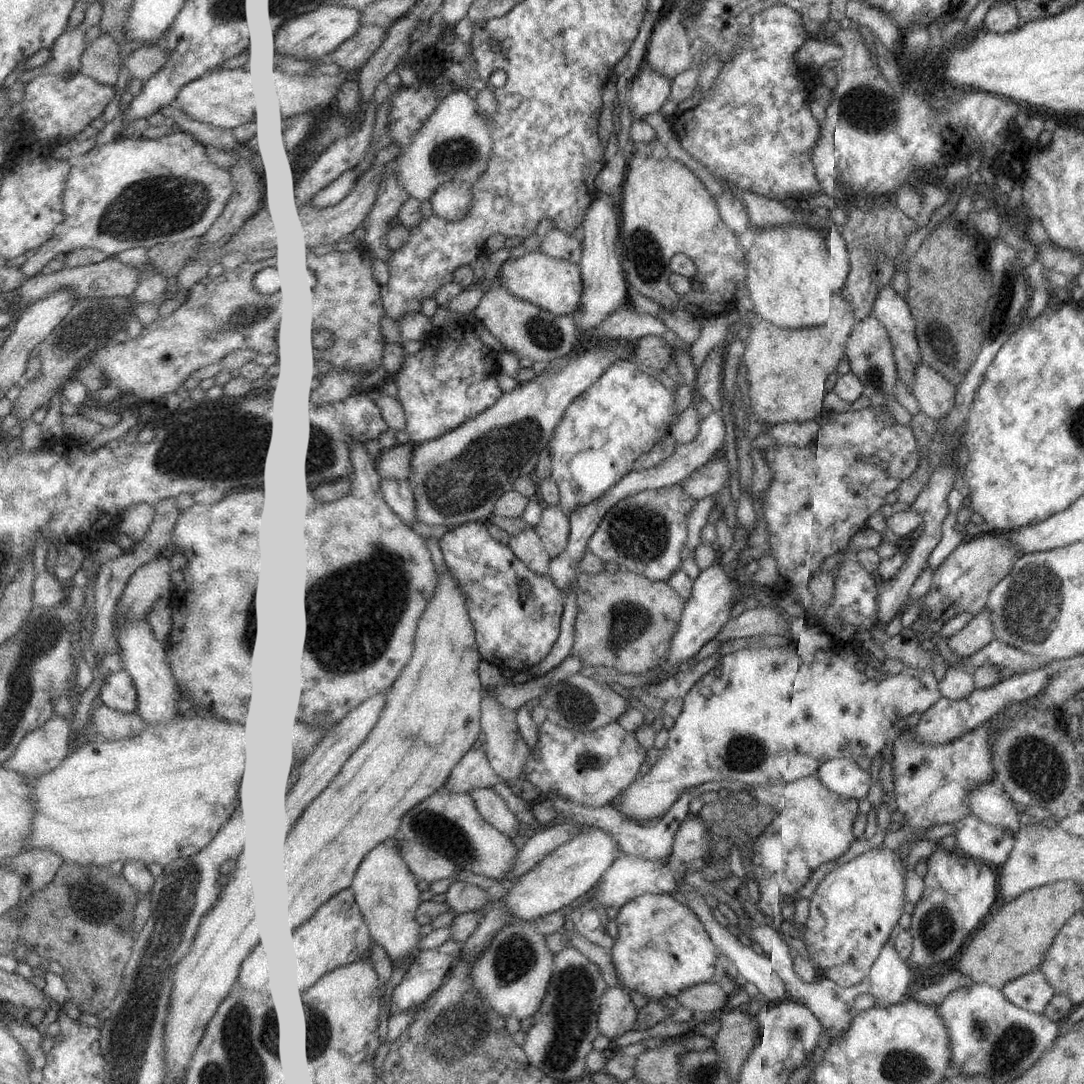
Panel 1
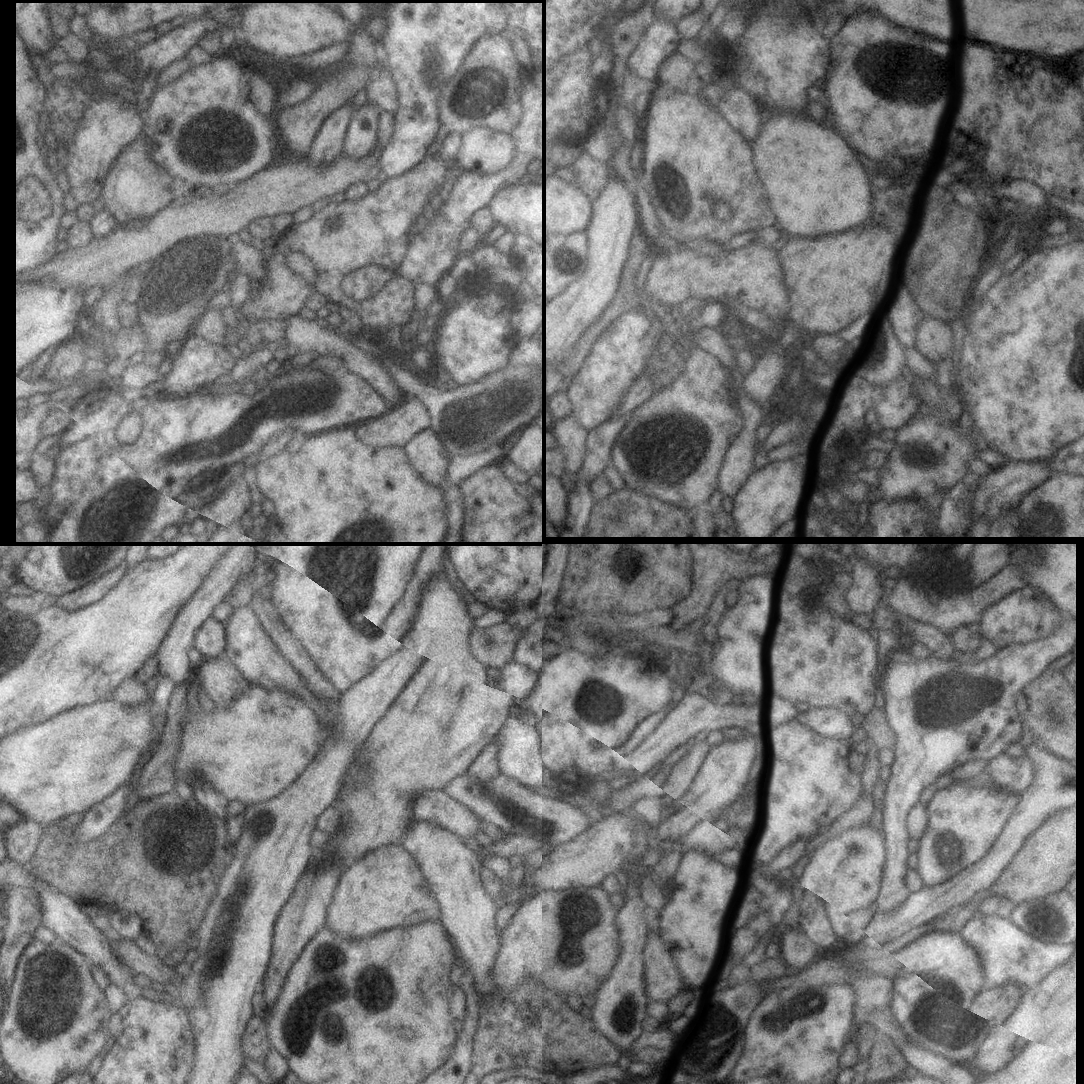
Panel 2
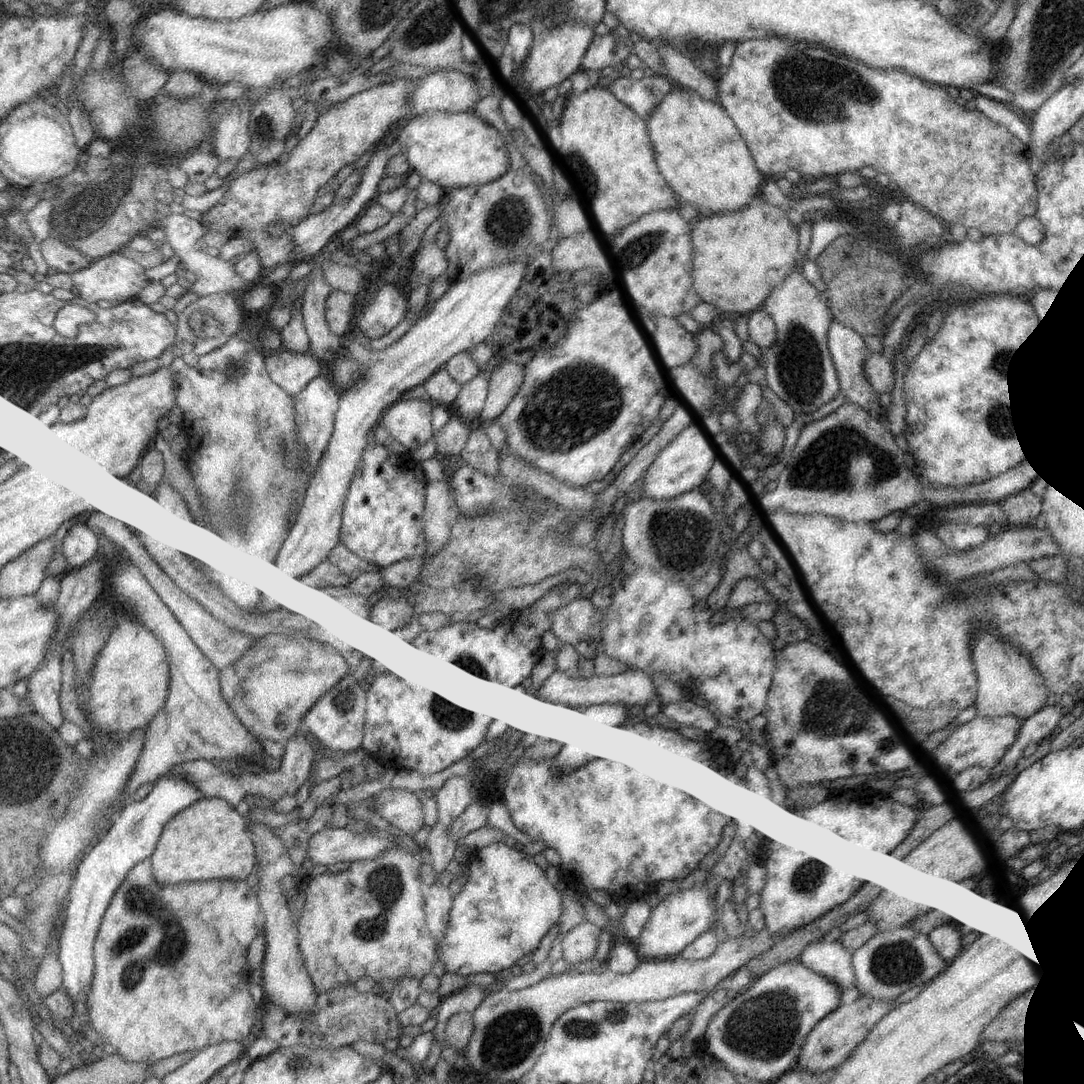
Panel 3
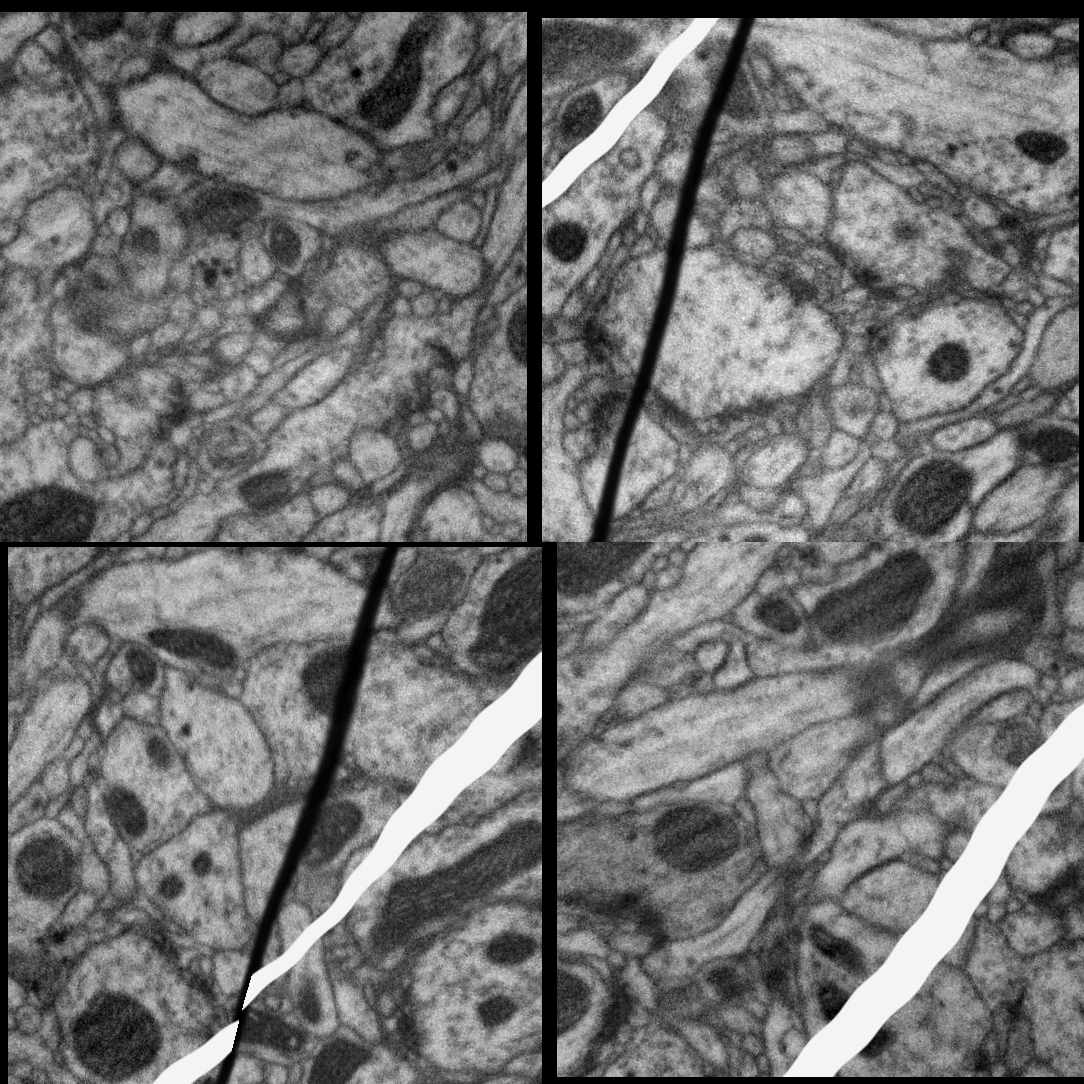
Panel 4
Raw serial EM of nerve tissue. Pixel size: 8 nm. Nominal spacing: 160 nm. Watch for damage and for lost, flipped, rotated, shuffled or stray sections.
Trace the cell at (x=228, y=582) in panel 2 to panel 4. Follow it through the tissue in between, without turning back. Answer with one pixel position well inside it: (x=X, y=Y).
(x=640, y=698)

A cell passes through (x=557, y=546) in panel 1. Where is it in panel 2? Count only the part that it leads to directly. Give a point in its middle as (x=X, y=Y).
(x=570, y=438)

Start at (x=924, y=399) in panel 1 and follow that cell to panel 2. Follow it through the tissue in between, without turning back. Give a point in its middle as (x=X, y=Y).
(x=933, y=337)

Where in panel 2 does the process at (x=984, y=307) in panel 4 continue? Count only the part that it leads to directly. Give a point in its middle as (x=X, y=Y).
(x=964, y=822)

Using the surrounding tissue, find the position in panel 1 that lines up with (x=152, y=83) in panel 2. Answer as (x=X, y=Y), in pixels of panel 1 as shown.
(x=96, y=159)

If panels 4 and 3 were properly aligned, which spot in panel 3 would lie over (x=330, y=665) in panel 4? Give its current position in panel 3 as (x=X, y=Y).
(x=821, y=76)

